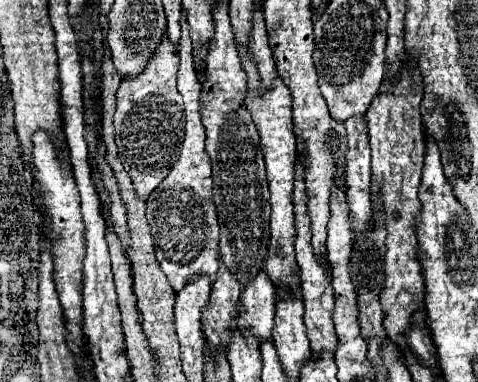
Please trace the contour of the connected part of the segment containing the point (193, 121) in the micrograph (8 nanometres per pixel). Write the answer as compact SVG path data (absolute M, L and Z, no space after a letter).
M184 14L180 18L182 24L182 40L180 40L180 70L178 70L178 92L184 98L184 116L186 116L186 136L182 144L180 158L170 174L158 184L158 188L146 200L148 224L152 228L154 252L156 260L166 274L174 292L180 292L186 284L196 280L198 276L208 276L210 284L214 284L218 266L220 266L220 224L212 200L212 178L210 164L204 152L206 132L200 122L198 112L198 96L200 96L200 80L196 76L192 64L192 42L188 40L188 24L184 22Z

